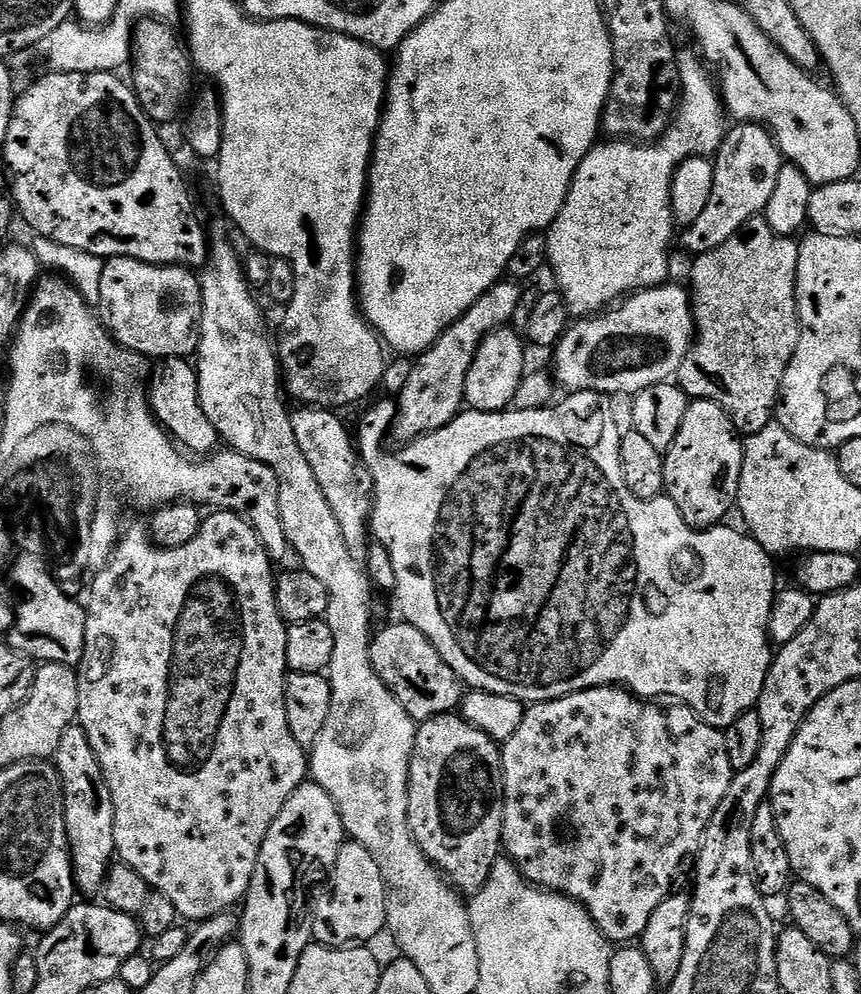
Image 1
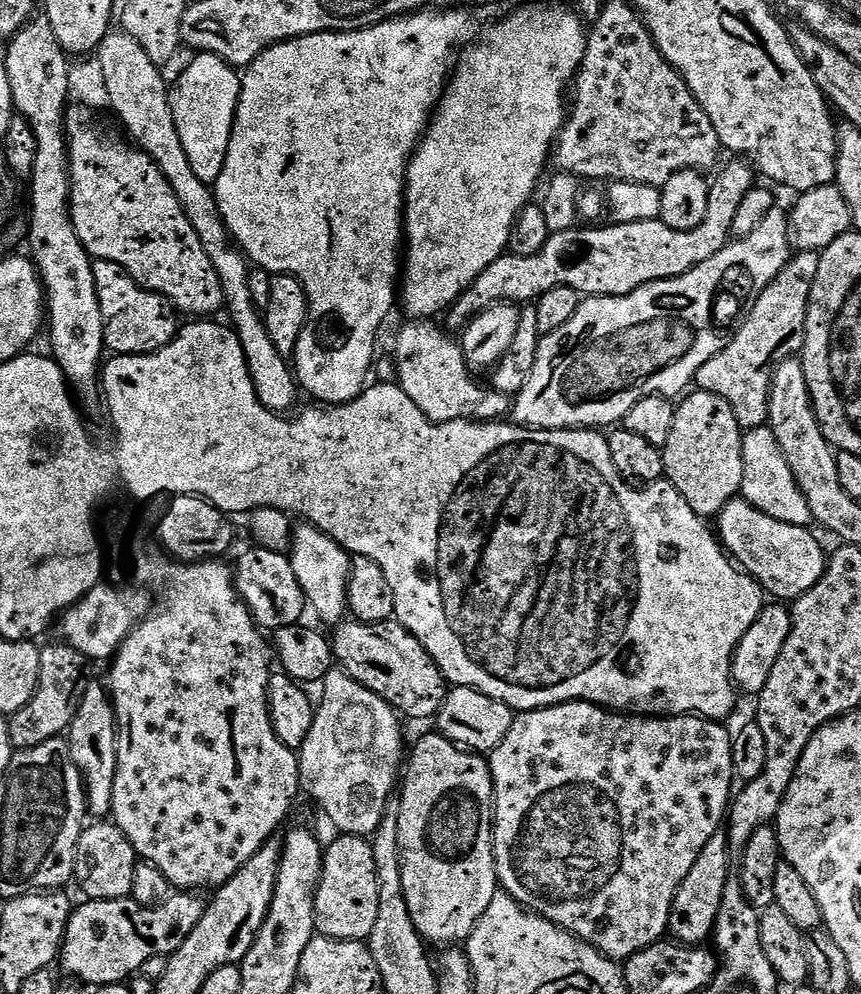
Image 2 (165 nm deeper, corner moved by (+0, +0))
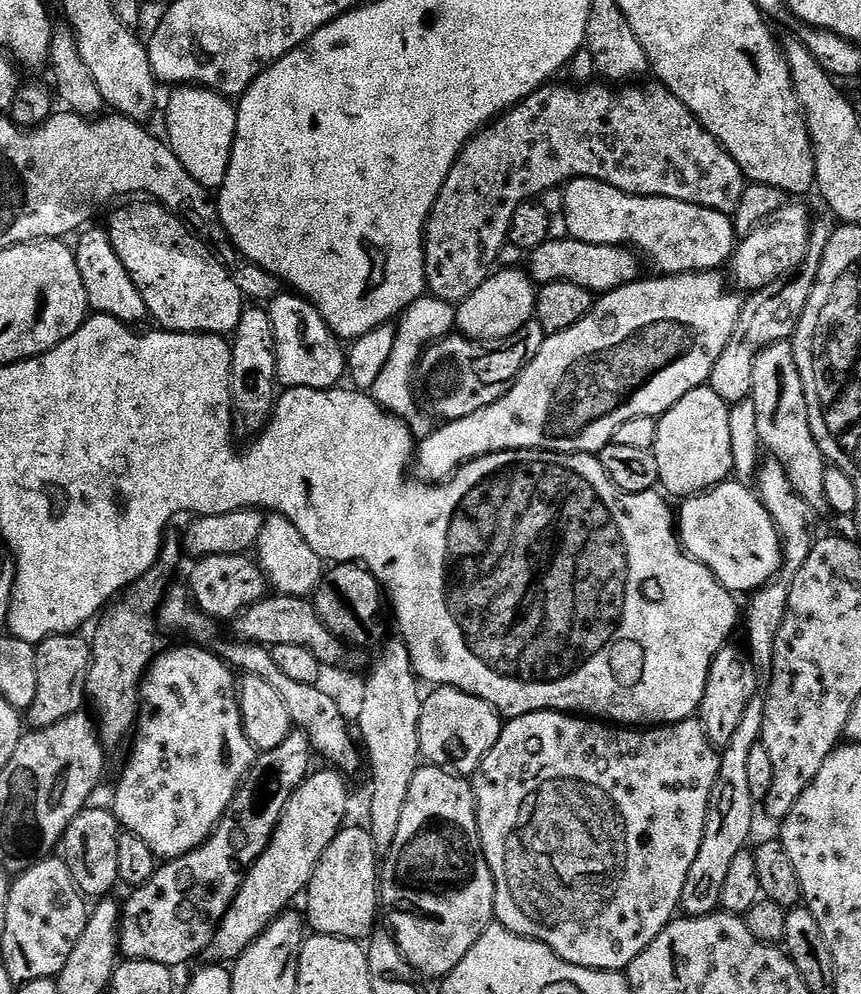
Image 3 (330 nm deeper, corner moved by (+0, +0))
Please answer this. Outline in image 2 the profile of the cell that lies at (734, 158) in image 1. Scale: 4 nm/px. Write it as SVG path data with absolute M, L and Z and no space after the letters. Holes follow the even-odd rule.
M732 158L726 164L719 169L720 177L711 181L706 218L702 218L694 230L674 230L658 219L625 224L613 222L605 228L577 226L566 232L551 233L546 246L542 246L538 254L505 254L490 262L490 266L478 274L476 281L448 309L447 327L463 330L476 315L491 308L493 304L524 306L539 300L542 294L546 294L546 290L554 290L557 286L570 286L584 298L625 296L643 284L669 280L694 270L694 266L702 266L706 258L714 258L714 254L721 252L730 242L734 216L742 206L743 198L750 194L758 180L757 173L747 160Z

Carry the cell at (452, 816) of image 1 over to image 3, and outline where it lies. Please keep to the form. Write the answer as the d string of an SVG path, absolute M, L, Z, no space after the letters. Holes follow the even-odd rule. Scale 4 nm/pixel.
M421 766L414 774L414 782L410 782L410 794L406 798L406 806L402 810L402 823L398 825L398 838L392 847L396 856L396 876L404 884L380 884L380 903L383 911L388 911L388 924L393 936L396 937L400 949L408 961L419 972L429 978L443 978L470 954L474 942L494 923L494 917L498 907L498 881L494 875L494 869L488 864L484 856L484 847L480 841L480 822L476 819L476 795L472 792L472 785L465 777L443 766Z

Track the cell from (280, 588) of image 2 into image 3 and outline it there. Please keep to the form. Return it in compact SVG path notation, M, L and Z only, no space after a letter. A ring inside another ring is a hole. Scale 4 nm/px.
M206 556L195 561L186 587L196 606L217 622L231 621L251 604L265 599L270 585L263 568L255 559L242 556Z

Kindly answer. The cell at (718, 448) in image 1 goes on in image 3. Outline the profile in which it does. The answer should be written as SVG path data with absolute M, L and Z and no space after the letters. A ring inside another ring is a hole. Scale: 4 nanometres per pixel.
M705 386L690 390L690 394L683 396L671 410L659 417L659 422L654 451L660 484L669 497L699 496L731 477L728 475L732 467L738 464L732 449L732 409L713 388Z

